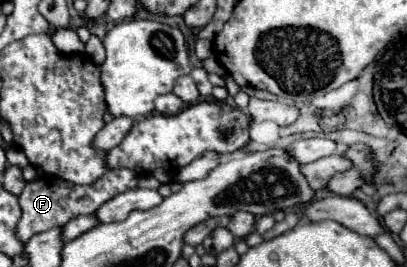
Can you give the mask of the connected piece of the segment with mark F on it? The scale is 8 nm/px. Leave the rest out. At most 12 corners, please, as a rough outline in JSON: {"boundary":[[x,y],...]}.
{"boundary":[[112,169],[92,185],[56,177],[28,181],[16,237],[94,213],[138,185],[132,169]]}

